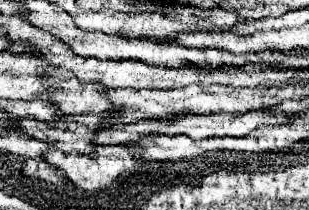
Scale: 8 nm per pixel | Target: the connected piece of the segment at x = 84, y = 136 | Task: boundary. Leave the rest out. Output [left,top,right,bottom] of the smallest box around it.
[22,119,98,153]

